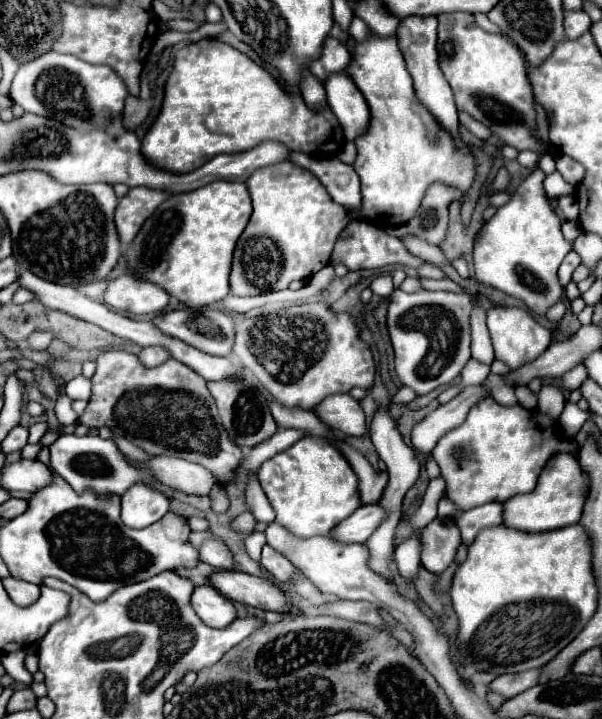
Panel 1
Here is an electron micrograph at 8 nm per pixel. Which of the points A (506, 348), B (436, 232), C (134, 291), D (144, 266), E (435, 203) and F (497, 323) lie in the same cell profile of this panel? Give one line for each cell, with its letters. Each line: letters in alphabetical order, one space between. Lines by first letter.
A F
B E
C
D

